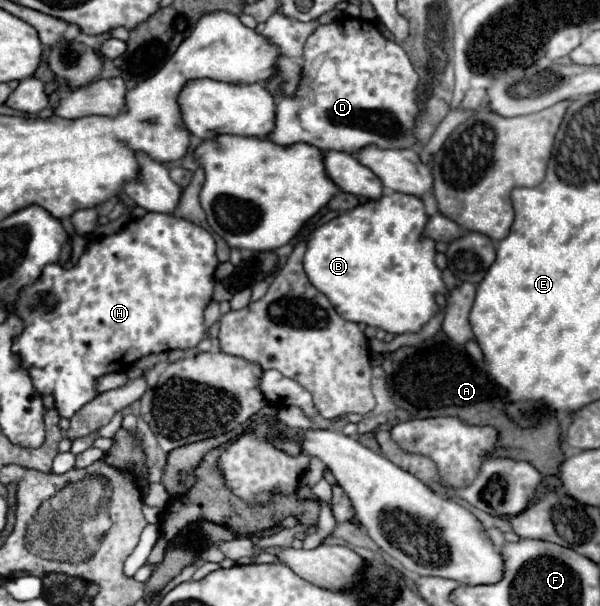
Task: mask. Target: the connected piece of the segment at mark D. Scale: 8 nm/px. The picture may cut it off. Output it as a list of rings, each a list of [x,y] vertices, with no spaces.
[[[340,18],[336,22],[330,22],[330,24],[320,24],[306,40],[304,44],[304,64],[302,64],[302,80],[300,80],[300,88],[296,88],[296,96],[284,96],[278,106],[276,106],[276,128],[274,132],[270,134],[270,140],[280,144],[280,146],[290,146],[290,144],[296,144],[296,142],[306,142],[306,144],[312,144],[324,152],[328,150],[340,150],[340,152],[346,152],[346,154],[358,154],[364,146],[378,146],[378,148],[414,148],[416,146],[416,136],[412,136],[412,124],[416,120],[416,112],[420,112],[420,106],[416,104],[416,84],[420,82],[420,78],[416,76],[416,70],[412,66],[412,62],[408,60],[408,54],[404,52],[404,48],[400,48],[398,42],[392,42],[392,40],[386,40],[372,22],[364,20],[364,18]]]

